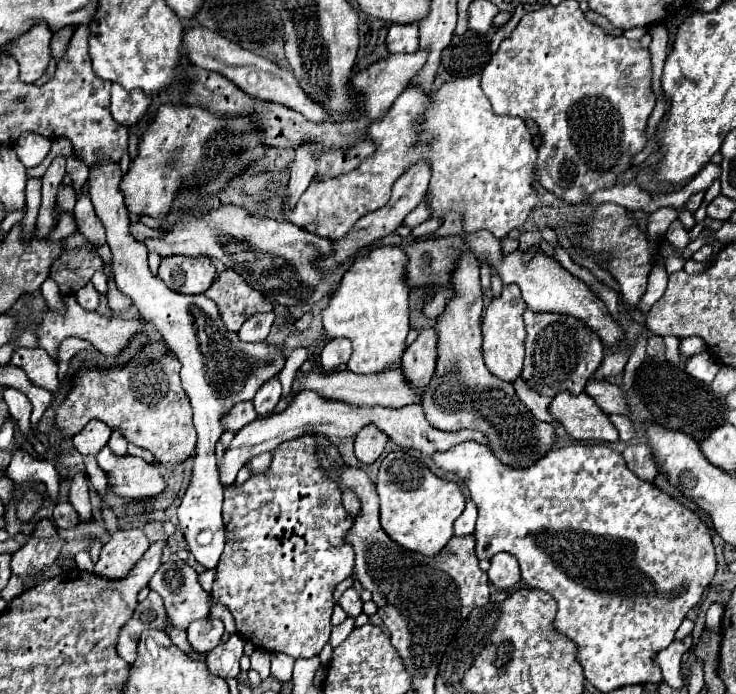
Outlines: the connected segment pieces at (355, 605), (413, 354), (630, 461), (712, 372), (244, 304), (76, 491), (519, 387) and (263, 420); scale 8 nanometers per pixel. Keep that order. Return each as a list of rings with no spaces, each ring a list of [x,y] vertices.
[[[349,587],[349,589],[341,595],[339,605],[343,607],[343,611],[345,611],[349,617],[357,617],[357,615],[363,611],[363,601],[361,601],[361,597],[359,597],[359,593],[357,593],[355,587]]]
[[[425,329],[419,337],[409,345],[403,355],[403,373],[411,385],[421,393],[435,371],[437,363],[437,333],[435,329]]]
[[[629,445],[623,451],[623,459],[627,467],[645,481],[653,481],[659,475],[659,467],[655,465],[655,457],[651,457],[651,449],[647,449],[647,445]]]
[[[699,353],[689,359],[689,363],[685,365],[685,371],[697,381],[711,383],[719,371],[719,361],[711,353]]]
[[[225,269],[205,295],[217,303],[221,319],[229,331],[239,331],[241,325],[255,313],[273,311],[273,303],[249,287],[233,269]]]
[[[83,472],[73,473],[71,489],[69,489],[69,501],[73,503],[75,511],[79,513],[81,521],[89,521],[92,516],[92,504],[89,493],[89,481]]]
[[[521,377],[515,381],[515,391],[517,391],[519,399],[529,407],[529,411],[531,411],[539,421],[555,423],[555,419],[551,419],[551,415],[549,415],[549,403],[551,403],[551,399],[535,393]]]
[[[303,389],[283,413],[259,417],[235,435],[235,439],[227,447],[223,459],[217,461],[219,481],[225,487],[231,485],[235,481],[239,469],[251,457],[255,457],[259,453],[265,453],[265,451],[271,451],[277,445],[281,445],[285,441],[291,441],[295,437],[301,437],[307,431],[313,431],[317,435],[327,435],[327,437],[355,437],[365,425],[375,425],[379,431],[383,431],[399,447],[419,449],[427,455],[451,449],[451,447],[455,447],[459,443],[465,443],[465,441],[477,441],[481,445],[489,445],[489,441],[487,441],[487,437],[483,437],[483,433],[477,433],[477,431],[471,431],[471,429],[447,433],[447,431],[439,431],[439,429],[431,427],[425,421],[425,413],[423,413],[423,407],[419,403],[399,407],[399,409],[381,407],[381,405],[347,405],[343,401],[331,401],[331,399],[319,397],[319,393],[315,393],[311,389]]]

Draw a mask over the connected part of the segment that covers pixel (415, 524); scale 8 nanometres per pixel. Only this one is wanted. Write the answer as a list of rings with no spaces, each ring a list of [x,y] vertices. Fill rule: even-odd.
[[[407,451],[389,453],[379,465],[377,493],[381,497],[383,531],[409,551],[423,555],[441,553],[453,537],[453,523],[465,509],[465,495],[455,481],[437,477],[425,463],[411,457]]]

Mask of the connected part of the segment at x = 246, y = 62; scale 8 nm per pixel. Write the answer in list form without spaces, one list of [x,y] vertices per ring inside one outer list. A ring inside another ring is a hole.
[[[193,27],[193,29],[183,33],[181,55],[185,55],[197,67],[203,67],[203,69],[209,69],[209,71],[215,71],[215,73],[227,77],[241,91],[245,91],[251,97],[291,107],[291,109],[303,113],[313,123],[327,123],[327,121],[331,121],[329,113],[319,103],[315,103],[311,97],[307,97],[303,93],[303,89],[299,87],[299,83],[295,81],[295,77],[291,75],[289,69],[283,69],[283,67],[279,67],[273,61],[267,61],[267,59],[263,59],[263,57],[259,57],[259,55],[255,55],[251,51],[245,51],[237,43],[227,41],[225,37],[213,33],[209,29],[205,29],[205,27]]]

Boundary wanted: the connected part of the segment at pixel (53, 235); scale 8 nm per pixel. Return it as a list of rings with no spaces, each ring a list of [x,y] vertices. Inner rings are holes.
[[[60,211],[60,219],[54,231],[49,234],[49,238],[53,241],[59,241],[73,234],[76,230],[76,223],[74,217],[65,211]]]

